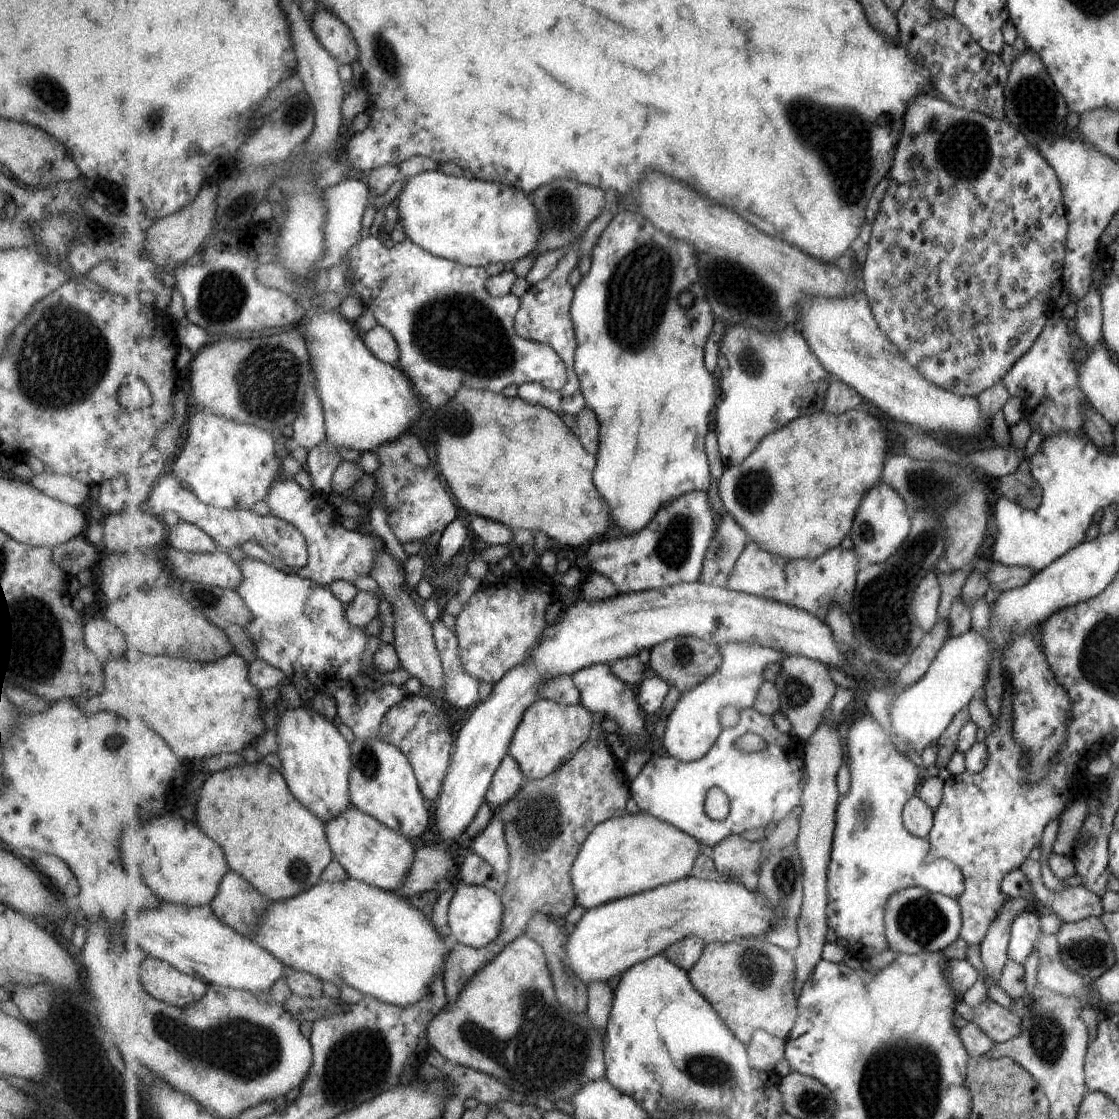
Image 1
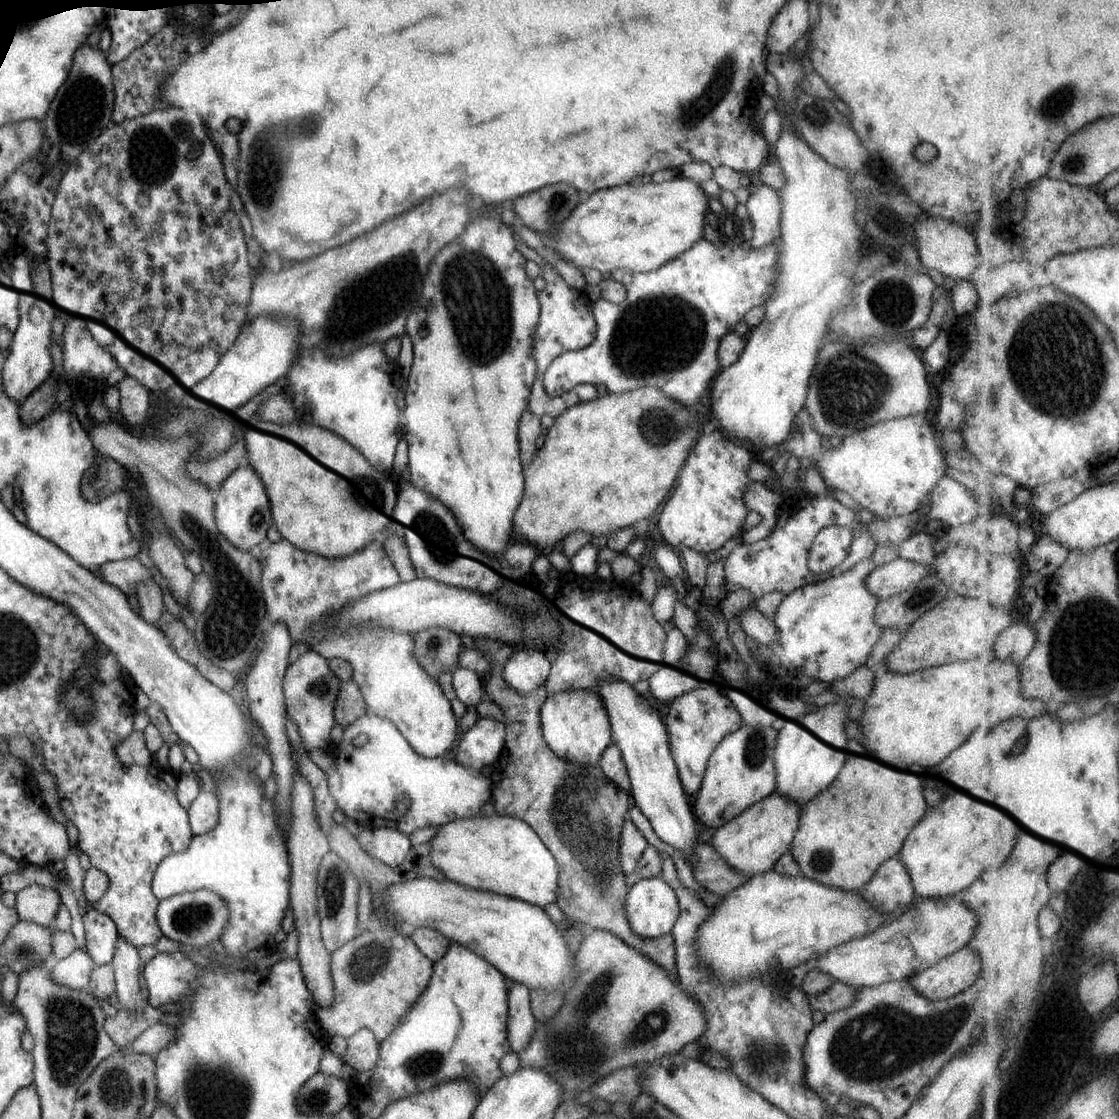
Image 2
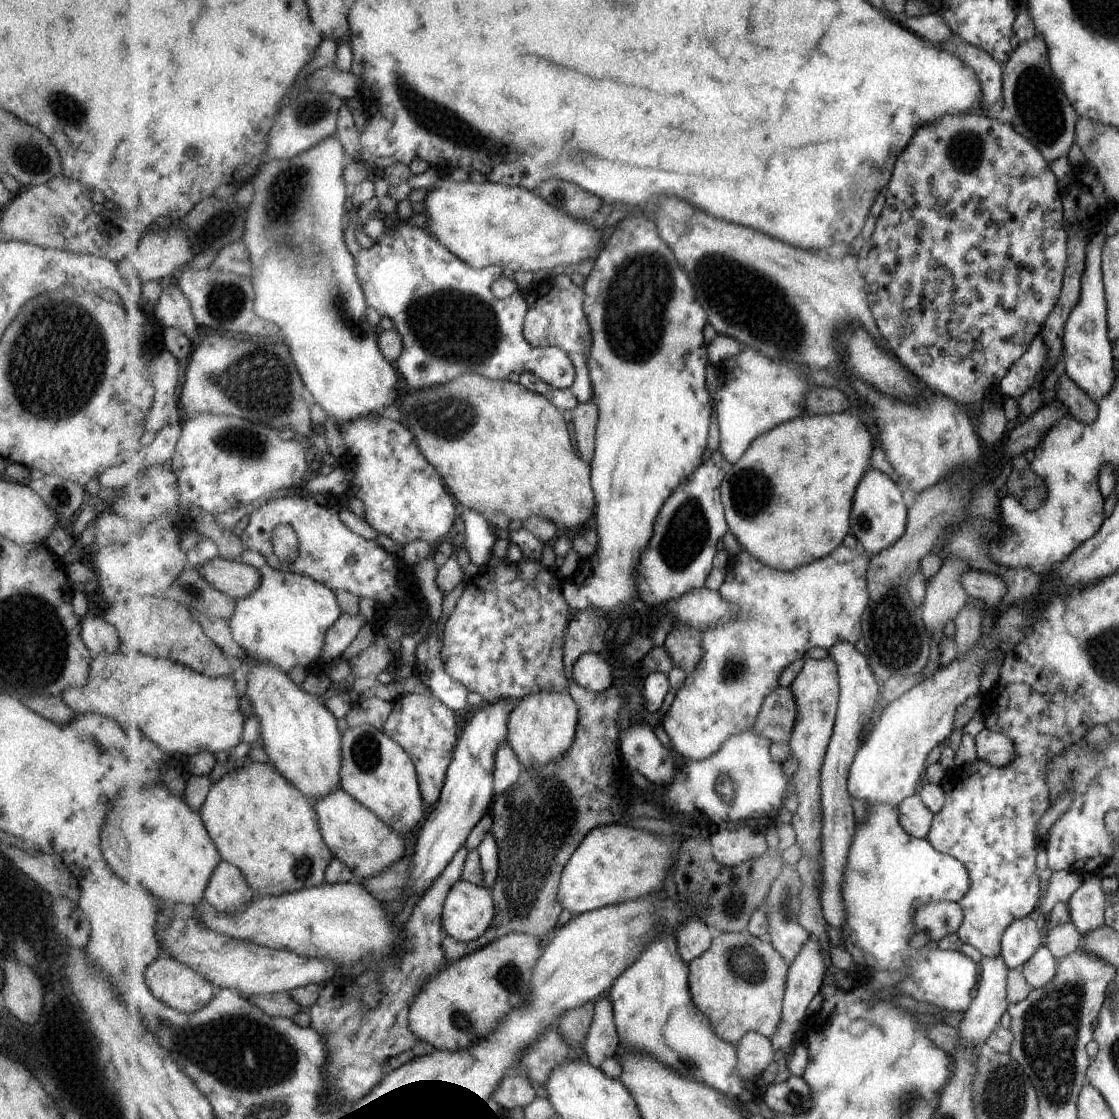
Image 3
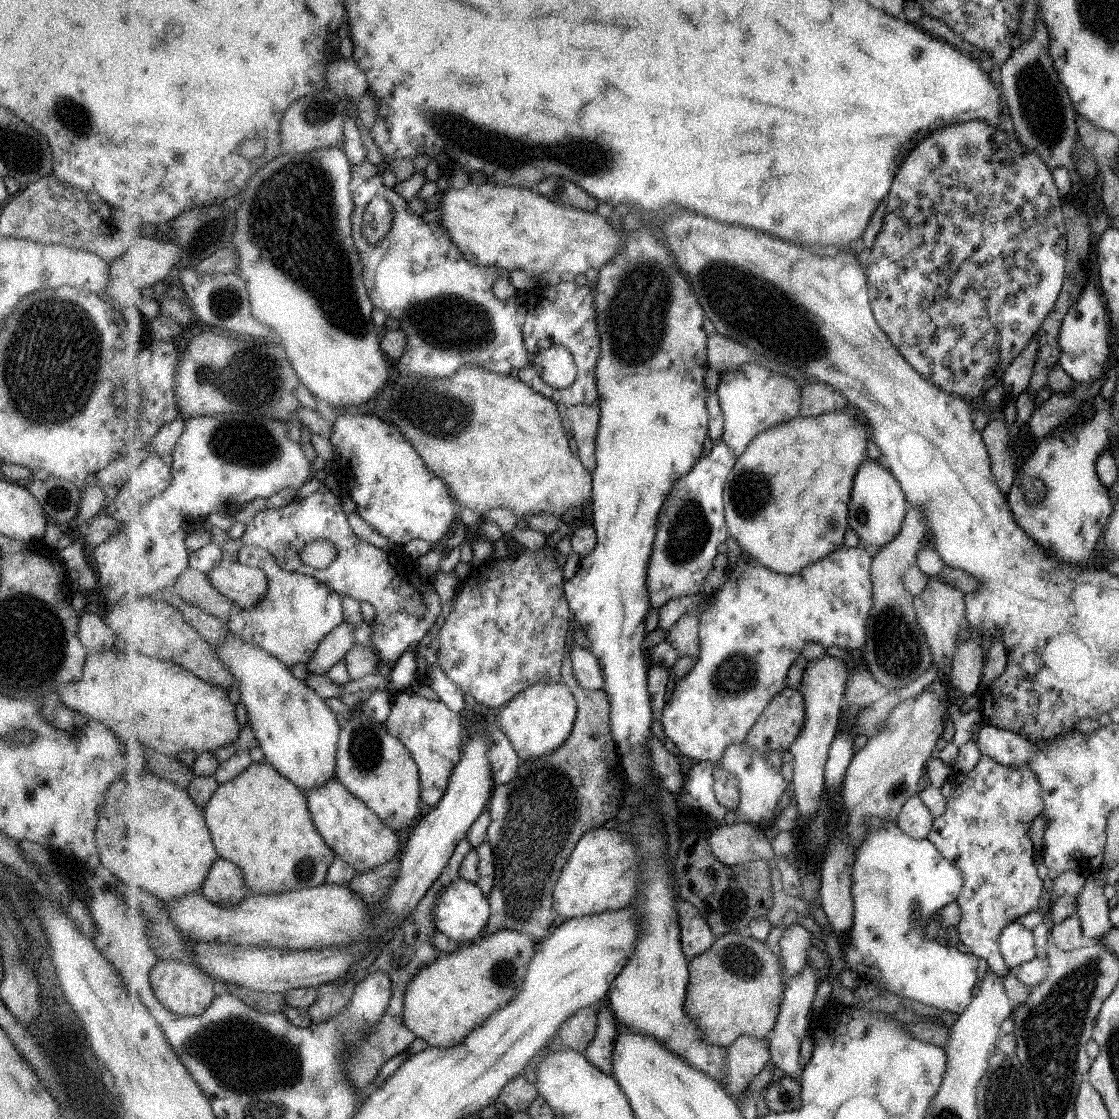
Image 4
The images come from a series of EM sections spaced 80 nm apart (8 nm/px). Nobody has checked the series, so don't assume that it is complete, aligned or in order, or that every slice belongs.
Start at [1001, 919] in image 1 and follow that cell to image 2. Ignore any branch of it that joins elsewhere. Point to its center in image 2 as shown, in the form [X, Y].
[126, 964]

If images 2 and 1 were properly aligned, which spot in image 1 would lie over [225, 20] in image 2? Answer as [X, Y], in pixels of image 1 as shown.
[891, 17]

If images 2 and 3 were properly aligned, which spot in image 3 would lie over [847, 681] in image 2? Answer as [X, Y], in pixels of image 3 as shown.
[267, 673]

